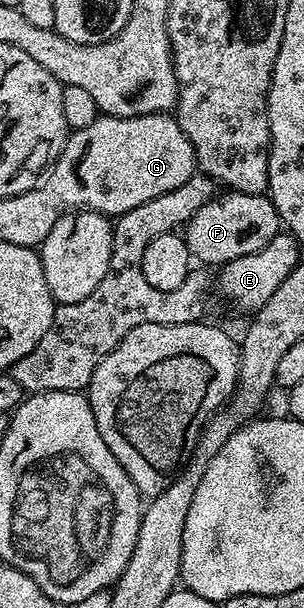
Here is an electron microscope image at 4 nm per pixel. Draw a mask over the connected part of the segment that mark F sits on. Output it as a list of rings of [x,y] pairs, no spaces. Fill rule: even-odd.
[[[231,190],[223,194],[213,196],[183,225],[182,235],[193,261],[223,266],[234,262],[234,258],[262,250],[266,242],[281,235],[280,215],[267,195],[255,196]]]

